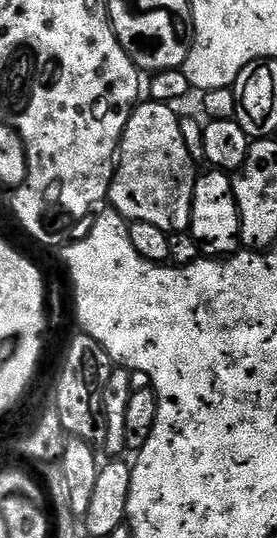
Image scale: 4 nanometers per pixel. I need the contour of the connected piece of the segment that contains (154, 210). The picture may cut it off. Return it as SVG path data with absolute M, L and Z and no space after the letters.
M139 102L131 110L128 125L122 131L114 178L110 181L109 206L130 223L148 222L167 233L189 232L195 176L190 175L186 168L191 157L188 145L184 145L180 115L173 111L174 107L169 103L145 102Z

